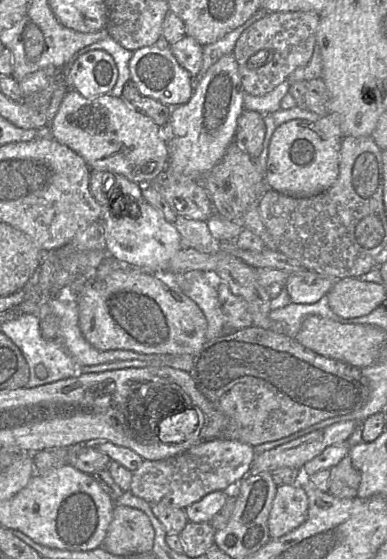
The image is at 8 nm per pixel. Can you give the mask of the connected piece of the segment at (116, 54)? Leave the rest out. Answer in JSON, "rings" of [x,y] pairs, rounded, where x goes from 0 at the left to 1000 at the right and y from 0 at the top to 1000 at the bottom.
{"rings":[[[284,63],[253,75],[227,81],[204,89],[189,102],[196,104],[207,97],[238,89],[269,89],[289,100],[297,114],[305,122],[305,141],[295,152],[287,168],[302,174],[315,172],[318,157],[323,150],[336,143],[333,109],[346,91],[331,89],[315,84],[302,73],[297,73]]]}

